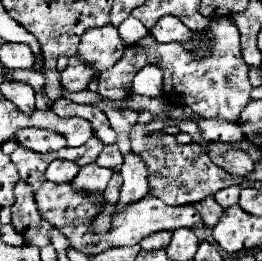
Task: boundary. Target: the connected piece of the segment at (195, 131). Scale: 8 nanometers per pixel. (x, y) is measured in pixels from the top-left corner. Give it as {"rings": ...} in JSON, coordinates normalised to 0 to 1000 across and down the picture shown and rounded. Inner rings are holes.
{"rings":[[[698,467],[698,483],[683,483],[683,490],[691,490],[691,506],[714,506],[737,529],[737,544],[752,544],[752,552],[798,552],[798,544],[775,536],[775,521],[767,521],[767,506],[760,506],[760,490],[752,490],[744,467]]]}

